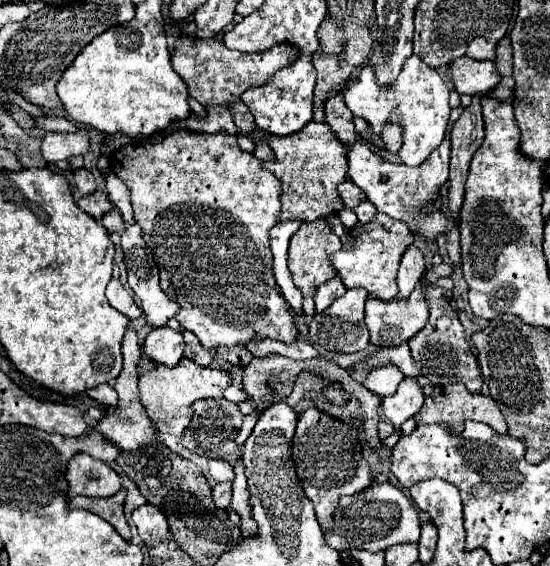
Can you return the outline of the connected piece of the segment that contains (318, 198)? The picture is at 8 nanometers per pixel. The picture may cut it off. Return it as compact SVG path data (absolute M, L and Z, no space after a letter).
M311 121L295 135L269 137L269 147L275 153L275 161L263 163L281 183L281 219L301 219L317 221L325 219L343 209L343 201L337 195L337 185L347 177L347 157L345 145L337 139L327 123Z

